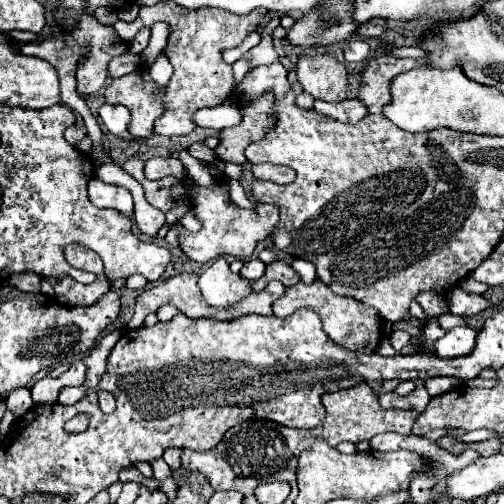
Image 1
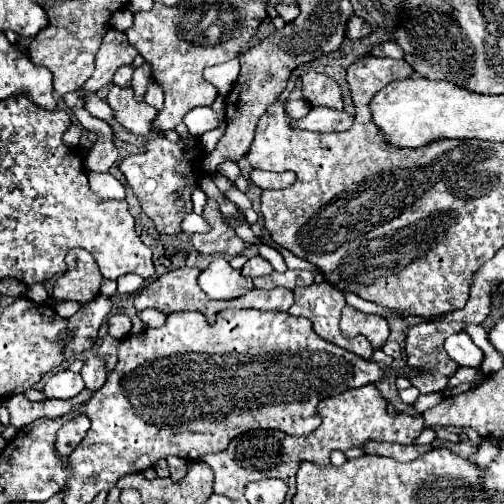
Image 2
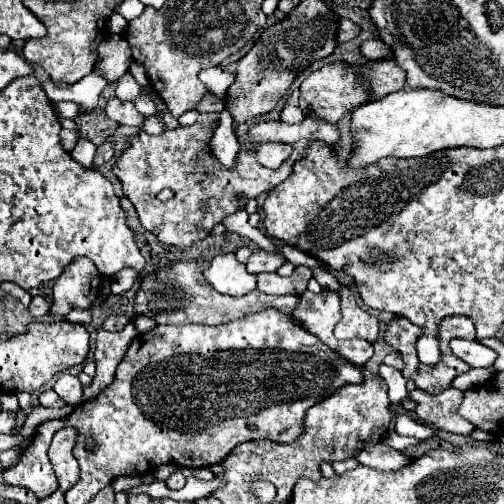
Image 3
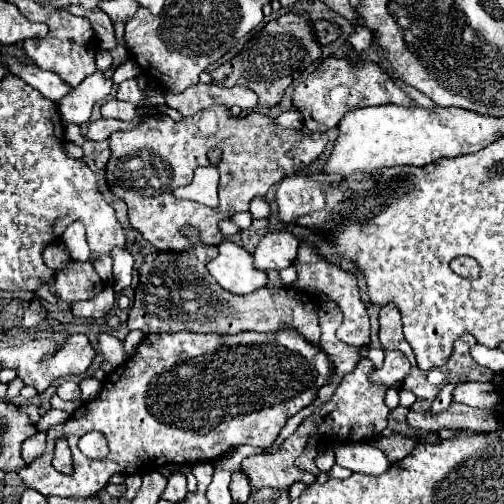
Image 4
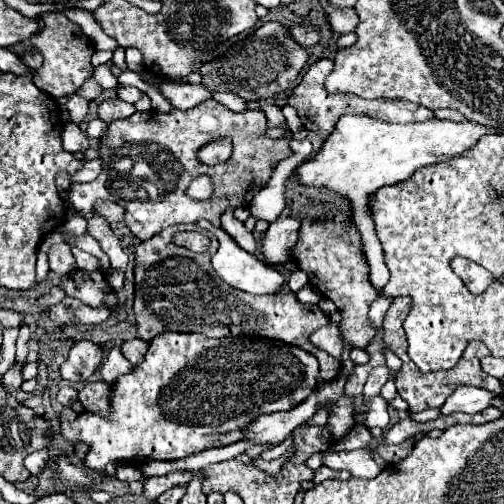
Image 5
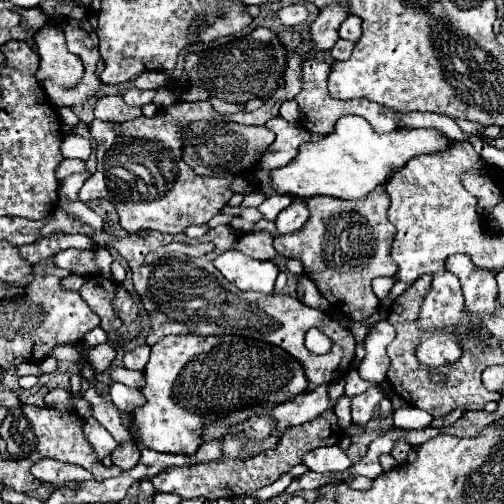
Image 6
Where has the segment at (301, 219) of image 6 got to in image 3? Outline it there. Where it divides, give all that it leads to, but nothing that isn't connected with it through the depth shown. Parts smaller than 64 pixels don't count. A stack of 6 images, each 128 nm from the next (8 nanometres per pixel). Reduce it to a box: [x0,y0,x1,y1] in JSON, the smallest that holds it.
[246,250,284,274]

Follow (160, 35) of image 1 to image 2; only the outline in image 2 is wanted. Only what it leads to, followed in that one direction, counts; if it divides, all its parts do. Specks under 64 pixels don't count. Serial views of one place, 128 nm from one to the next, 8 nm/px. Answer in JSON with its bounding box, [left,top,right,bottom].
[132,62,152,100]

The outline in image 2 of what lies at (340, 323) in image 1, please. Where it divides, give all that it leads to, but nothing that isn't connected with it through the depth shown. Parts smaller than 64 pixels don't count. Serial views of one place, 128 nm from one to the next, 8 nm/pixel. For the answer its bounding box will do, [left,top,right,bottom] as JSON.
[290,282,372,358]

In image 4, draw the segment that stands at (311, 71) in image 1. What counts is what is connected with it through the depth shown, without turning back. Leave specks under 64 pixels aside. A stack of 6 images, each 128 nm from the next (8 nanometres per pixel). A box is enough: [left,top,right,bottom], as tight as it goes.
[294,58,412,130]

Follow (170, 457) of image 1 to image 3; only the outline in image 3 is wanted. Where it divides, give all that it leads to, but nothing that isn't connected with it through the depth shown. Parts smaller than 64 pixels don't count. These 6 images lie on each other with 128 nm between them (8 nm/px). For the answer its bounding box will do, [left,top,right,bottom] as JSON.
[166,468,186,490]

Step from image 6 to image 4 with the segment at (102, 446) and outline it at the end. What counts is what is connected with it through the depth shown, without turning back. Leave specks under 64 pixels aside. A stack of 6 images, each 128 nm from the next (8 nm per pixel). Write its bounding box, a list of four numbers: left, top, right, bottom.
[16,328,334,498]

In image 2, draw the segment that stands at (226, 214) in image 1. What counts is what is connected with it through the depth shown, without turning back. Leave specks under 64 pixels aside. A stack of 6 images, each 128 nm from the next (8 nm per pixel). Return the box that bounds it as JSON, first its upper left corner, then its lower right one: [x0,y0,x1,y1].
[190,198,248,256]

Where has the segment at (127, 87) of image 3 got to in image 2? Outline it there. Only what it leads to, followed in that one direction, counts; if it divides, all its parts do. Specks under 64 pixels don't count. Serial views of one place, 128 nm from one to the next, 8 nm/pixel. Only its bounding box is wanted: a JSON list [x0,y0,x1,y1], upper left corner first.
[114,66,134,86]

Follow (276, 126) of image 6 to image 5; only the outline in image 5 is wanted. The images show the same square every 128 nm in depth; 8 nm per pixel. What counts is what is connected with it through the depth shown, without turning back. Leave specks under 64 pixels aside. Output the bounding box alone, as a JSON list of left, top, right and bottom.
[262,104,284,126]

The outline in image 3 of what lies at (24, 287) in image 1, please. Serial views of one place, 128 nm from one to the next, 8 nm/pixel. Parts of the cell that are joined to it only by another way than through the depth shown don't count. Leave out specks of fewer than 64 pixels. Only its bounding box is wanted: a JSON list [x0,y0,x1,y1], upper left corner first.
[28,296,50,318]

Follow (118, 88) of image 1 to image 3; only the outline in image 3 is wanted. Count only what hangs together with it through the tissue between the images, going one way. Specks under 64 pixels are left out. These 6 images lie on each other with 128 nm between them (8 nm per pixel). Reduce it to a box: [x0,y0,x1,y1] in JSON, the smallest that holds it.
[104,98,144,128]

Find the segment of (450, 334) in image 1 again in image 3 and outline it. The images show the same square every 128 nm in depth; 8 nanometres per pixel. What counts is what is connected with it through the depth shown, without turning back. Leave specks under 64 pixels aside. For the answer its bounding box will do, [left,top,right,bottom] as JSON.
[450,338,496,368]

